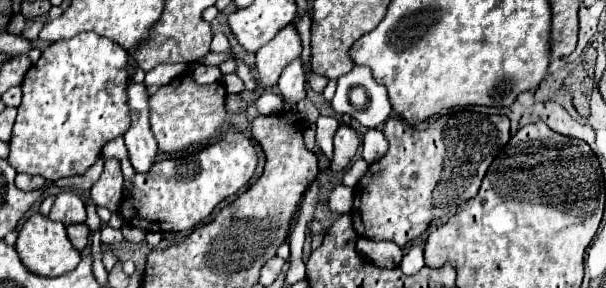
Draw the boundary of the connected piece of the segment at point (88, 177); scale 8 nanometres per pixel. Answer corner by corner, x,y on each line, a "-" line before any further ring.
103,156
99,158
99,162
95,162
87,172
79,174
79,176
71,176
71,178
61,178
53,182
55,186
61,186
61,188
73,188
77,190
79,194
83,196
89,196
89,188
99,180
101,172
103,172

